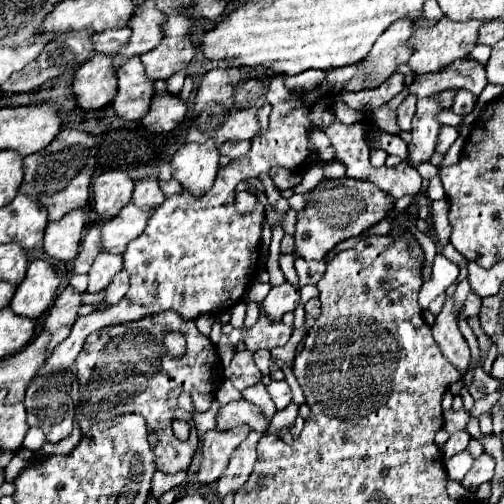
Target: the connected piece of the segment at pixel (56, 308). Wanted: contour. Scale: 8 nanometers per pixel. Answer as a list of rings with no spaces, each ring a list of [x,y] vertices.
[[[66,288],[54,302],[54,306],[48,310],[44,320],[44,330],[50,332],[48,342],[48,354],[70,334],[70,328],[76,320],[76,312],[80,308],[82,294],[76,294],[72,288]]]

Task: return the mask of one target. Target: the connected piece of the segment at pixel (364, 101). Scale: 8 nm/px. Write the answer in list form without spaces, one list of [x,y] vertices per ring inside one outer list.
[[[394,74],[386,84],[382,84],[376,90],[360,90],[360,92],[350,92],[350,94],[340,94],[342,100],[352,108],[352,110],[374,110],[380,108],[382,104],[390,102],[396,94],[400,94],[404,88],[404,76]]]

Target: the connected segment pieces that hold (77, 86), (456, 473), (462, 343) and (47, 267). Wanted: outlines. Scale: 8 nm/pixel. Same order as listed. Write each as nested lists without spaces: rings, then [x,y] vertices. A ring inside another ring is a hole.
[[[94,54],[82,64],[72,82],[72,96],[82,110],[100,110],[112,102],[116,94],[116,68],[106,54]]]
[[[464,450],[449,459],[443,460],[448,479],[461,482],[469,472],[474,458],[468,450]]]
[[[454,282],[446,290],[448,298],[446,298],[442,312],[436,316],[436,322],[432,326],[432,334],[434,334],[434,340],[438,342],[442,354],[464,374],[464,372],[468,372],[468,366],[470,366],[470,348],[468,348],[466,340],[462,338],[458,324],[456,324],[456,316],[452,312],[452,306],[454,306],[452,294],[454,294],[457,285],[458,283]]]
[[[34,260],[28,266],[26,278],[16,288],[10,308],[26,318],[40,318],[54,302],[60,278],[48,260]]]

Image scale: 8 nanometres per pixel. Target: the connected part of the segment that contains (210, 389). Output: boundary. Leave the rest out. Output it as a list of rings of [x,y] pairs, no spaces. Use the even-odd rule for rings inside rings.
[[[162,310],[160,314],[146,316],[136,322],[96,330],[86,338],[74,370],[80,384],[76,422],[82,434],[86,434],[96,422],[112,420],[120,414],[140,414],[148,426],[148,442],[154,452],[156,470],[164,474],[188,470],[198,448],[198,432],[196,426],[190,424],[192,430],[186,442],[174,438],[172,422],[176,418],[192,422],[192,414],[178,408],[178,394],[182,390],[190,392],[194,400],[194,412],[206,412],[216,398],[216,390],[224,382],[224,366],[218,356],[218,348],[214,348],[210,338],[198,332],[194,320],[184,320],[180,314],[174,314],[174,310]],[[168,330],[186,332],[188,352],[184,358],[176,360],[164,354],[162,336]]]

